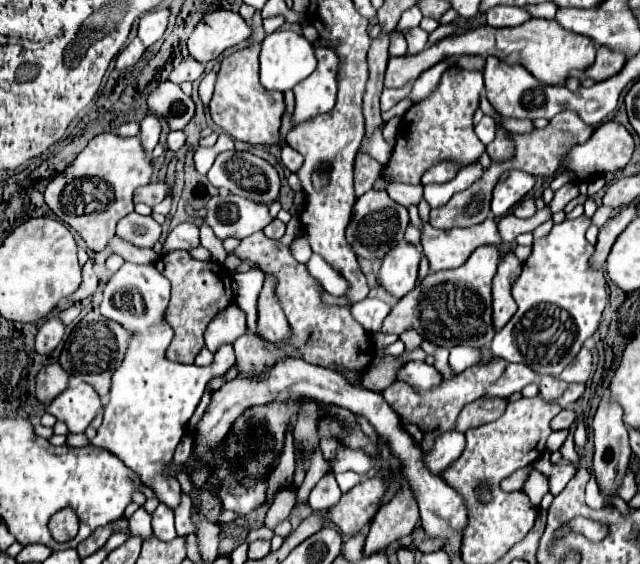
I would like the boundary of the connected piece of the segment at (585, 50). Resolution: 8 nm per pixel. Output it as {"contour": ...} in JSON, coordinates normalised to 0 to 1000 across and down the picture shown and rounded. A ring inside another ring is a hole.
{"contour":[[[831,32],[806,50],[769,50],[769,46],[750,46],[744,53],[728,53],[725,60],[700,64],[688,71],[684,78],[666,85],[656,96],[634,96],[625,103],[609,103],[600,138],[600,156],[628,156],[638,142],[650,142],[656,128],[666,121],[691,110],[703,99],[722,99],[722,96],[766,96],[781,99],[797,113],[816,113],[822,124],[841,138],[844,145],[856,152],[878,152],[894,128],[913,128],[928,113],[931,82],[922,67],[913,67],[906,60],[888,57],[878,46],[869,43],[869,35],[841,35]]]}

